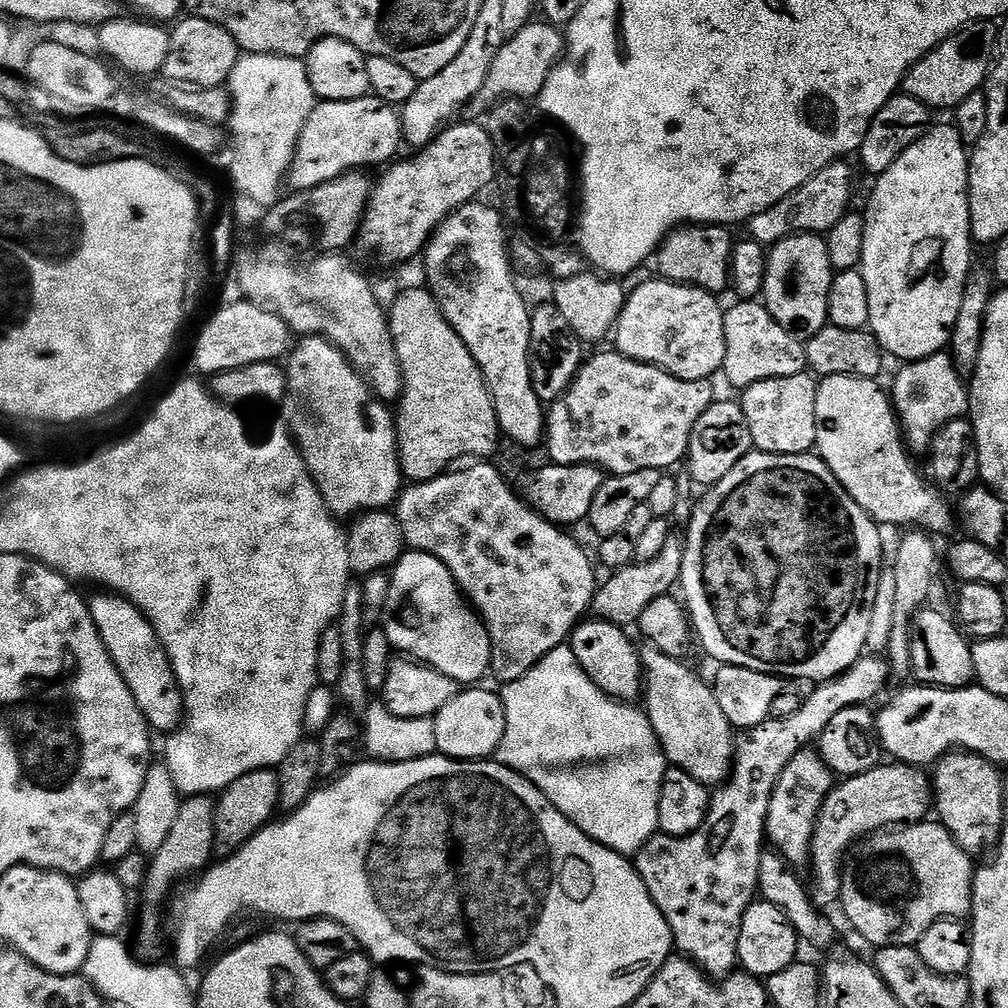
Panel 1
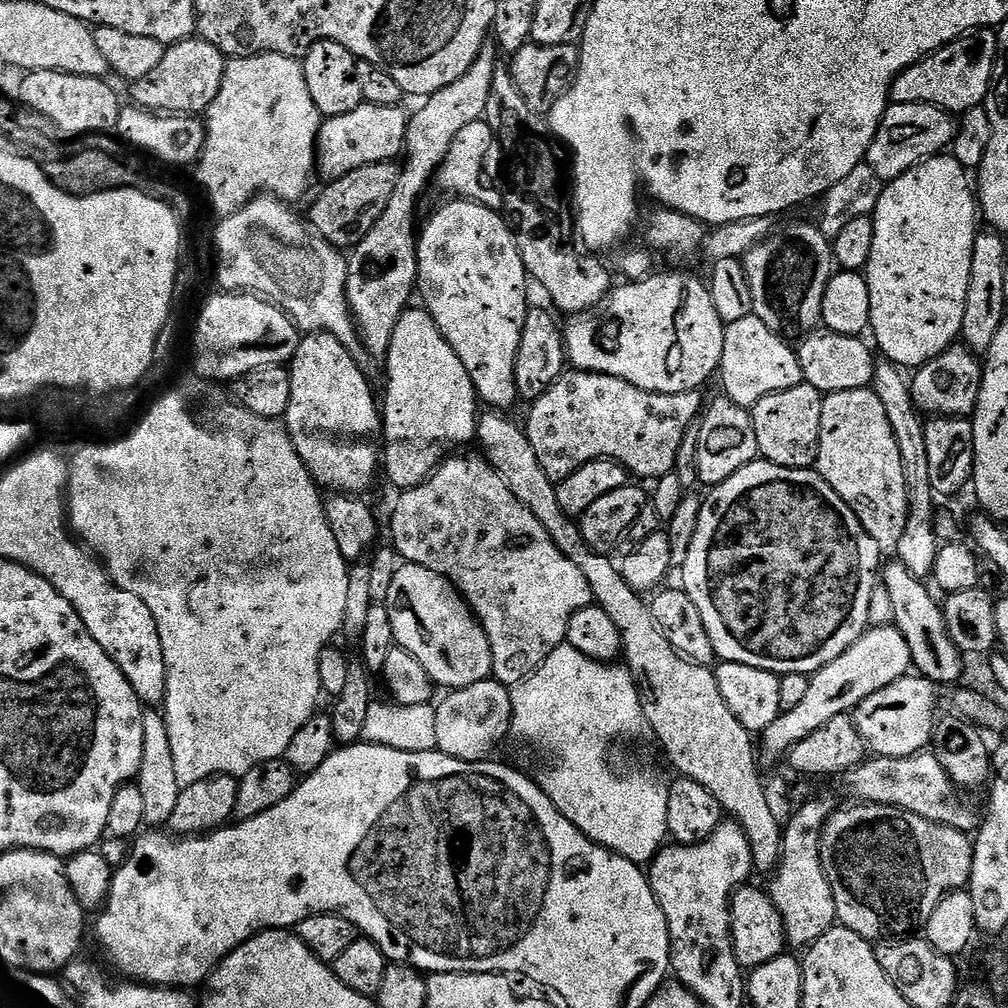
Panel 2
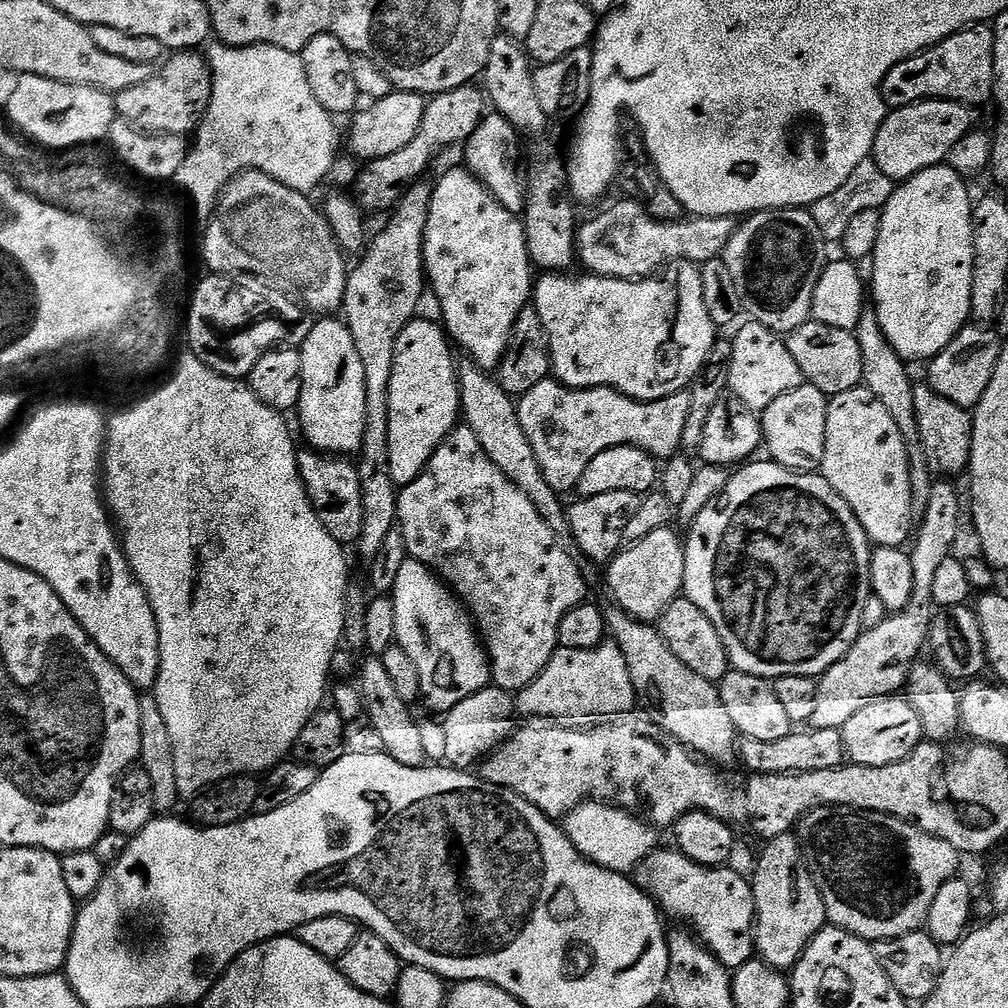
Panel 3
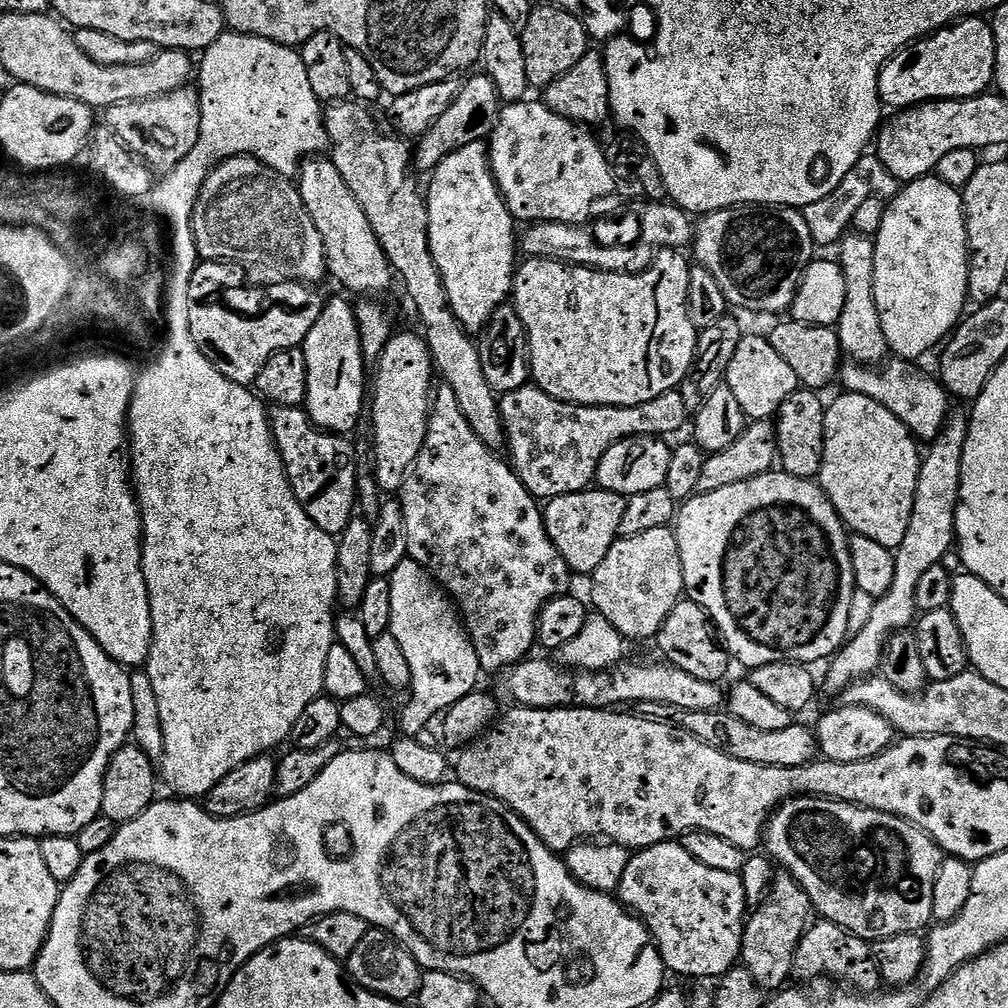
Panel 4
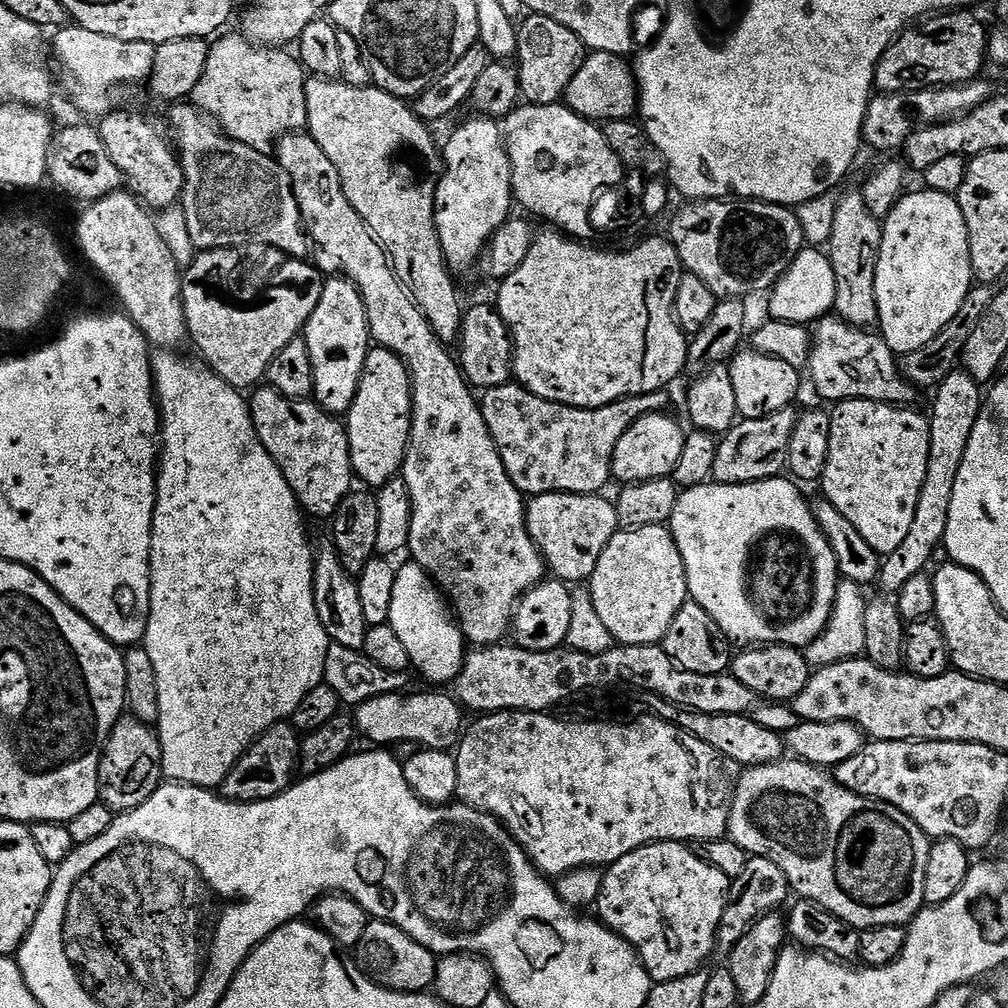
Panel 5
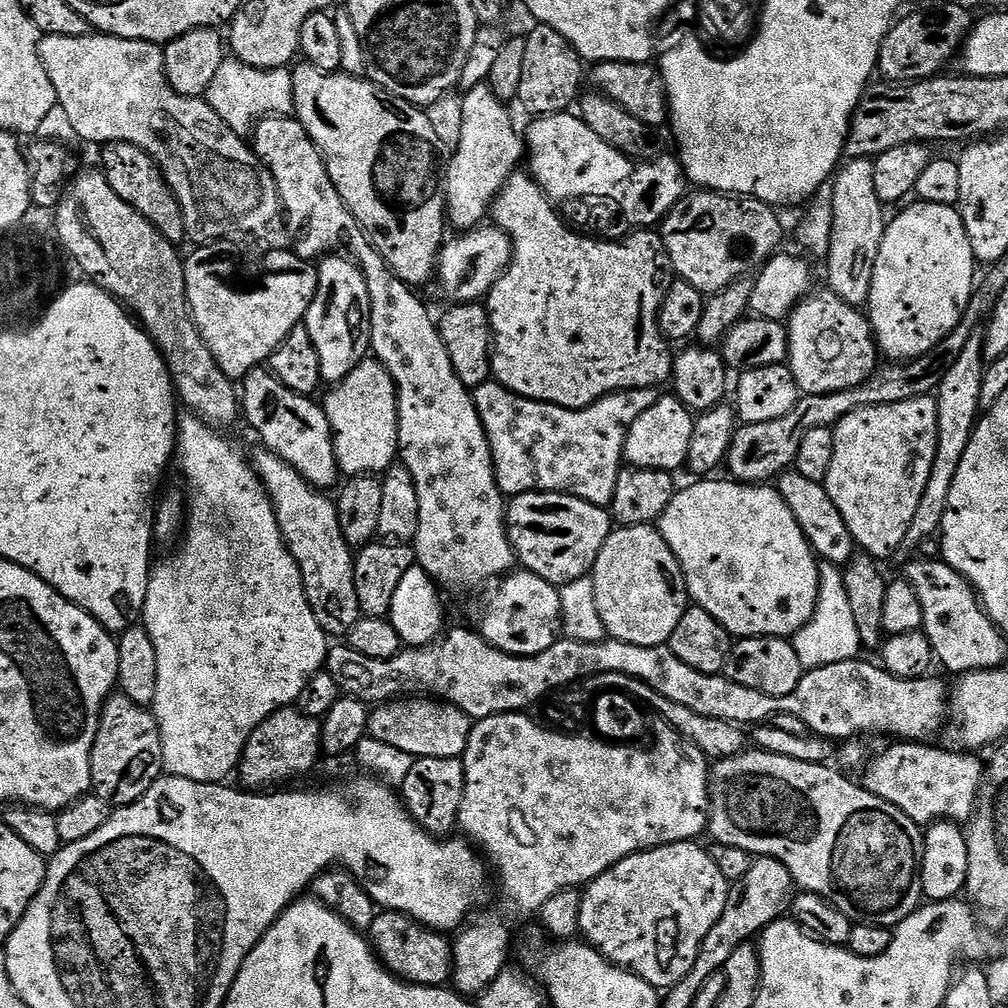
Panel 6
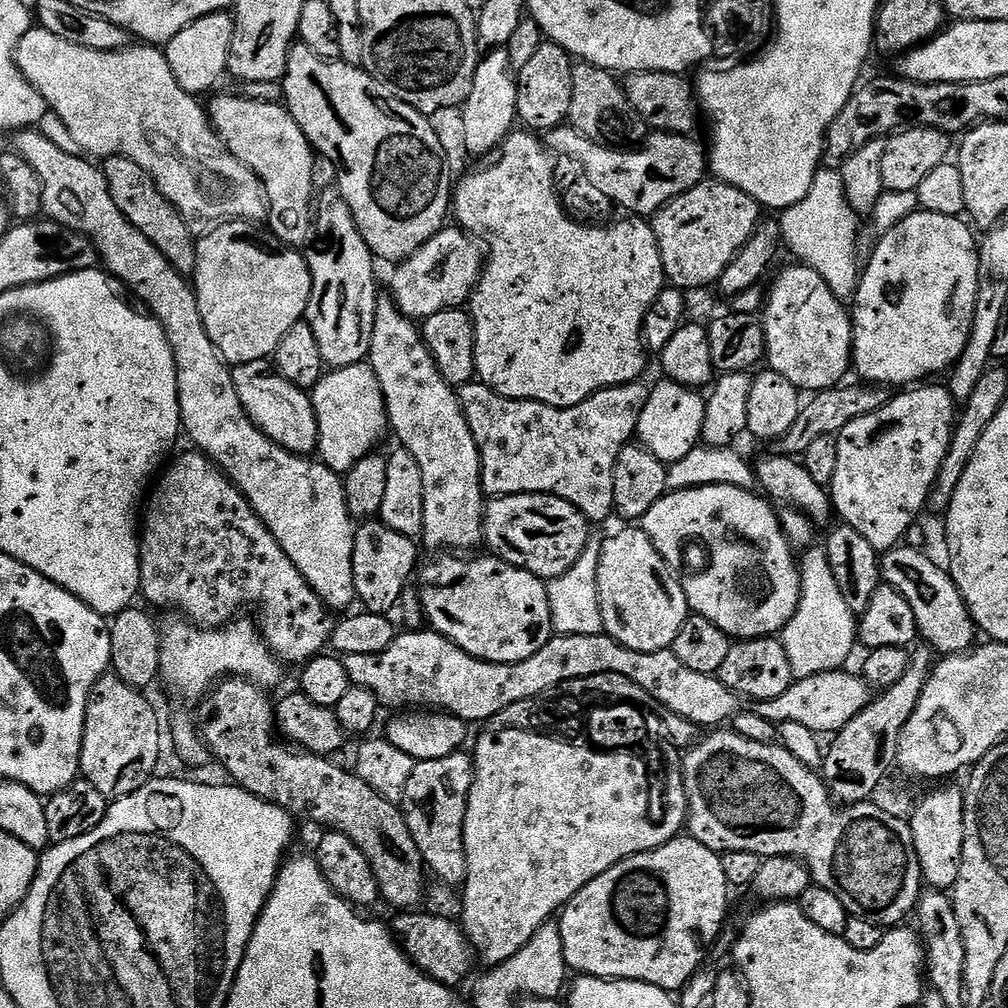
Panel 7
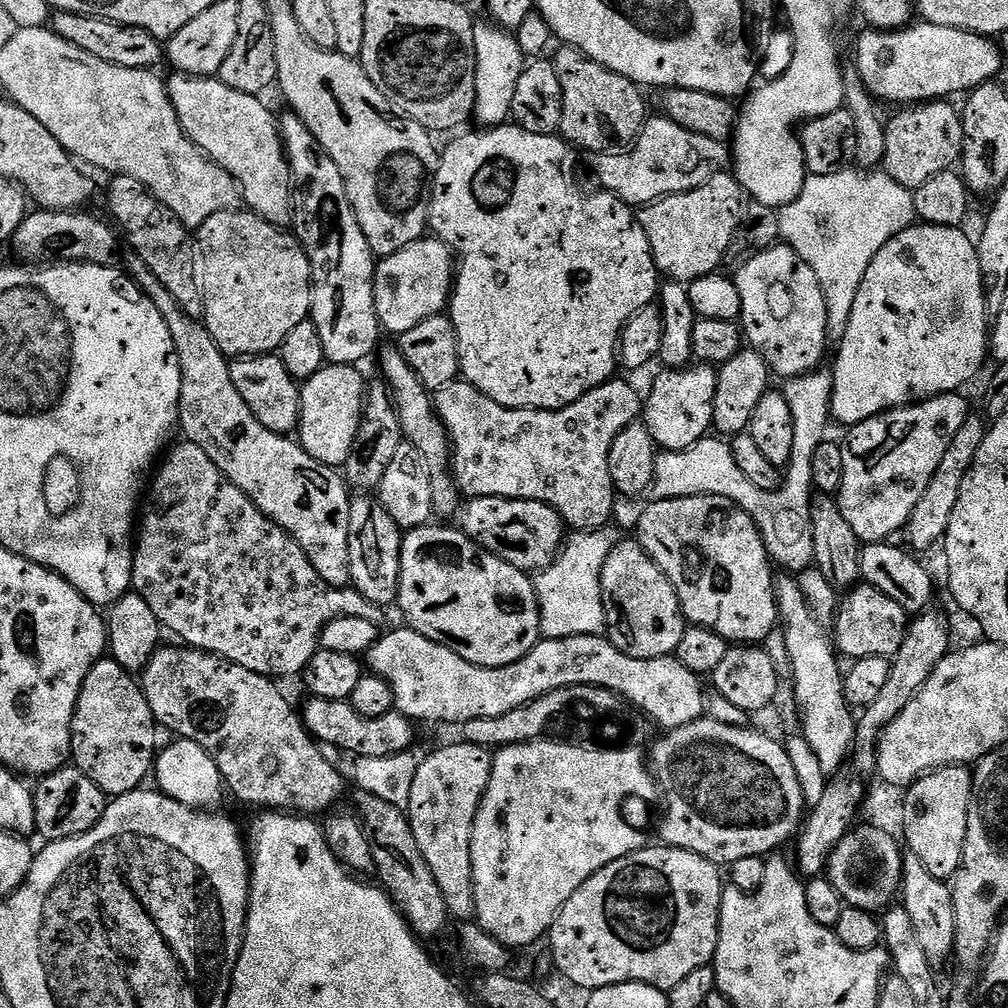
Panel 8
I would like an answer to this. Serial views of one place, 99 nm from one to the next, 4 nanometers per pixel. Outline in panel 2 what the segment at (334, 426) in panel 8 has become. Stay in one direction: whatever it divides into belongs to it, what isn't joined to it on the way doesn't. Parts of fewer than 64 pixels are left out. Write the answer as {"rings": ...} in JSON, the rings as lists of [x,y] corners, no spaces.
{"rings":[[[409,306],[394,326],[394,338],[390,338],[388,363],[388,389],[382,396],[382,472],[388,475],[396,490],[413,488],[428,479],[442,461],[459,444],[472,444],[476,439],[476,423],[480,421],[481,401],[476,395],[474,382],[462,366],[462,358],[454,354],[454,346],[442,338],[442,330],[423,307]]]}

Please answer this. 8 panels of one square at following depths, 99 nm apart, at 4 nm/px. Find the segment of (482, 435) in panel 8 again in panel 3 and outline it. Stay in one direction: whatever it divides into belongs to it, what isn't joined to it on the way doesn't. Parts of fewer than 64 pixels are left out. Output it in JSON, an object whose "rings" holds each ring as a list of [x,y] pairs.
{"rings":[[[549,378],[519,397],[516,413],[534,450],[542,478],[555,492],[567,494],[575,489],[582,470],[602,450],[634,446],[660,462],[677,455],[681,451],[682,430],[690,415],[690,398],[687,391],[682,391],[661,400],[635,400],[613,388],[567,388],[559,380]]]}

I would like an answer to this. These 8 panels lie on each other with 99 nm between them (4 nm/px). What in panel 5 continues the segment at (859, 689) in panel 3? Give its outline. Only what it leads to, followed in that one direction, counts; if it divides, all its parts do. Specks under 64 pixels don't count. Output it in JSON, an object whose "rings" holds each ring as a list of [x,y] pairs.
{"rings":[[[952,372],[934,389],[936,397],[932,400],[930,411],[930,458],[926,466],[926,478],[922,482],[922,494],[918,494],[918,506],[914,510],[914,522],[906,539],[888,556],[883,557],[880,566],[879,587],[885,593],[896,594],[914,574],[925,571],[932,560],[932,555],[944,543],[946,522],[950,518],[950,498],[954,498],[954,478],[958,478],[958,466],[962,466],[962,457],[970,442],[974,422],[982,407],[982,385],[969,372]]]}

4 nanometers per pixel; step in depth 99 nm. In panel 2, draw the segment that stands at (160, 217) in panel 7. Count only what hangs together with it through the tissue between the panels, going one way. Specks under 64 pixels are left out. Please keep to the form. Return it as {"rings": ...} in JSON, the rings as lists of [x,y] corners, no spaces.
{"rings":[[[189,38],[169,44],[162,54],[162,62],[146,78],[131,85],[131,103],[155,114],[204,114],[218,98],[222,86],[226,58],[208,40]]]}

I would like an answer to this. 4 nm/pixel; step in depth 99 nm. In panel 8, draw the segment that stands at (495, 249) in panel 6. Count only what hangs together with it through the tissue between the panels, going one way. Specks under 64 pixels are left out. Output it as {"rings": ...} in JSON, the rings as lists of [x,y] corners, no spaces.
{"rings":[[[435,238],[415,240],[410,242],[410,246],[402,246],[402,250],[383,257],[376,265],[374,278],[374,306],[381,329],[385,333],[393,332],[393,337],[399,338],[406,334],[406,330],[414,330],[418,322],[426,322],[426,318],[441,315],[449,307],[453,283],[454,253],[447,244]]]}

